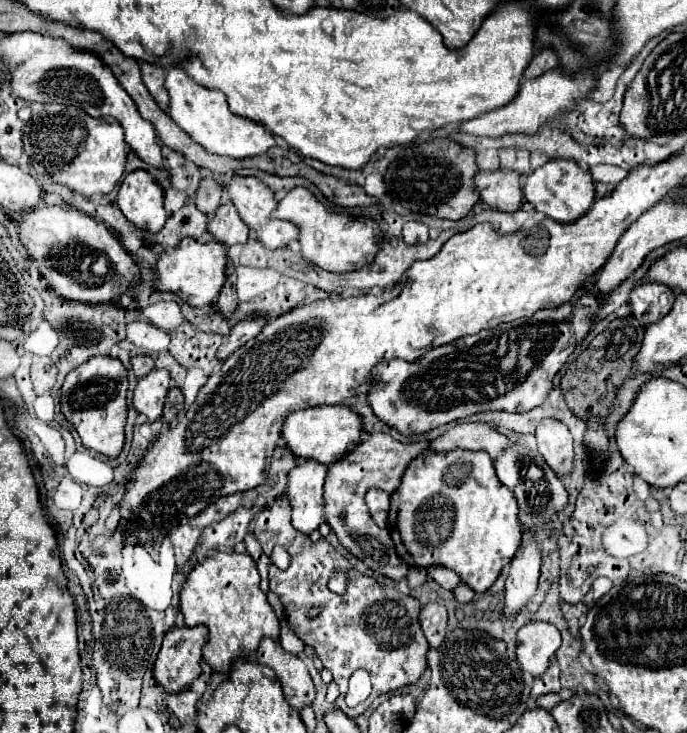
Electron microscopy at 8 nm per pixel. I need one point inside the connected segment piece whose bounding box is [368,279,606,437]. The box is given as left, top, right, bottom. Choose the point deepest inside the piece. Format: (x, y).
(509, 368)

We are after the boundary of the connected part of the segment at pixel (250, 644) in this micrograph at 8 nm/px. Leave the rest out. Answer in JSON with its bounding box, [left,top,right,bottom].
[180,553,280,675]

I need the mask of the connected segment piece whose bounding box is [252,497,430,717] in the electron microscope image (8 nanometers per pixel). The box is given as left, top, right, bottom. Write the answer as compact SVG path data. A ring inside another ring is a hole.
M278 497L252 521L252 533L268 557L272 555L274 545L284 547L290 553L288 569L278 569L274 563L270 563L270 591L280 597L286 621L298 639L314 647L322 665L332 671L334 681L340 687L336 707L342 709L348 717L358 717L380 695L386 695L404 685L412 685L422 677L426 669L426 653L430 649L418 623L422 605L410 595L402 595L392 587L380 585L372 577L360 575L326 539L314 543L308 535L296 531L290 523L290 515L290 501L286 497ZM338 569L348 575L344 595L328 589L328 581ZM310 609L320 609L320 613L310 617ZM356 669L366 669L370 673L372 693L364 703L350 709L344 703L344 695L348 689L348 677Z

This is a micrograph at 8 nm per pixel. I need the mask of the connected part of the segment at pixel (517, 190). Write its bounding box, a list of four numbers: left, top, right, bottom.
[474,169,522,213]

